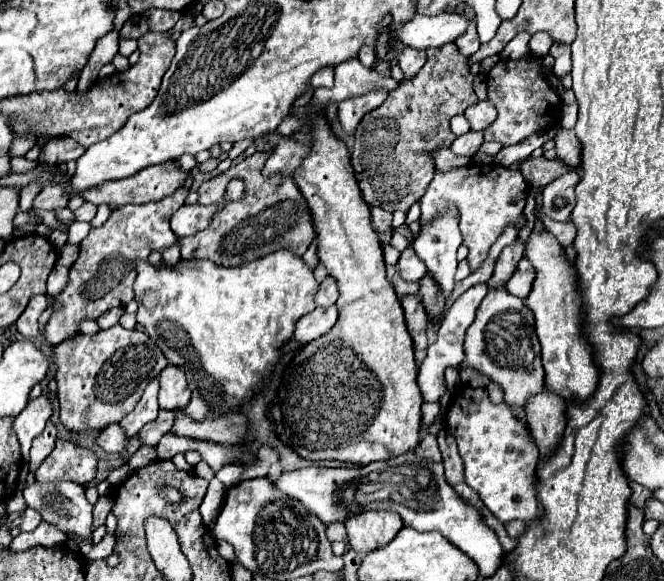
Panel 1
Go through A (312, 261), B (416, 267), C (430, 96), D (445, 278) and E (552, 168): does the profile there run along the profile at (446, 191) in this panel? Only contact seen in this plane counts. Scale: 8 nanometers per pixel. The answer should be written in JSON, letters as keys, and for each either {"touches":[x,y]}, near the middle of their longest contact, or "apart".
{"A":"apart","B":"apart","C":{"touches":[428,186]},"D":{"touches":[457,221]},"E":{"touches":[524,177]}}

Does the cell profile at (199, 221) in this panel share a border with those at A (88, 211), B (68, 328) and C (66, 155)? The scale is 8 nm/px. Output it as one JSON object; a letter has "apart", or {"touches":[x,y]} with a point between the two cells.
{"A":"apart","B":{"touches":[170,224]},"C":"apart"}

